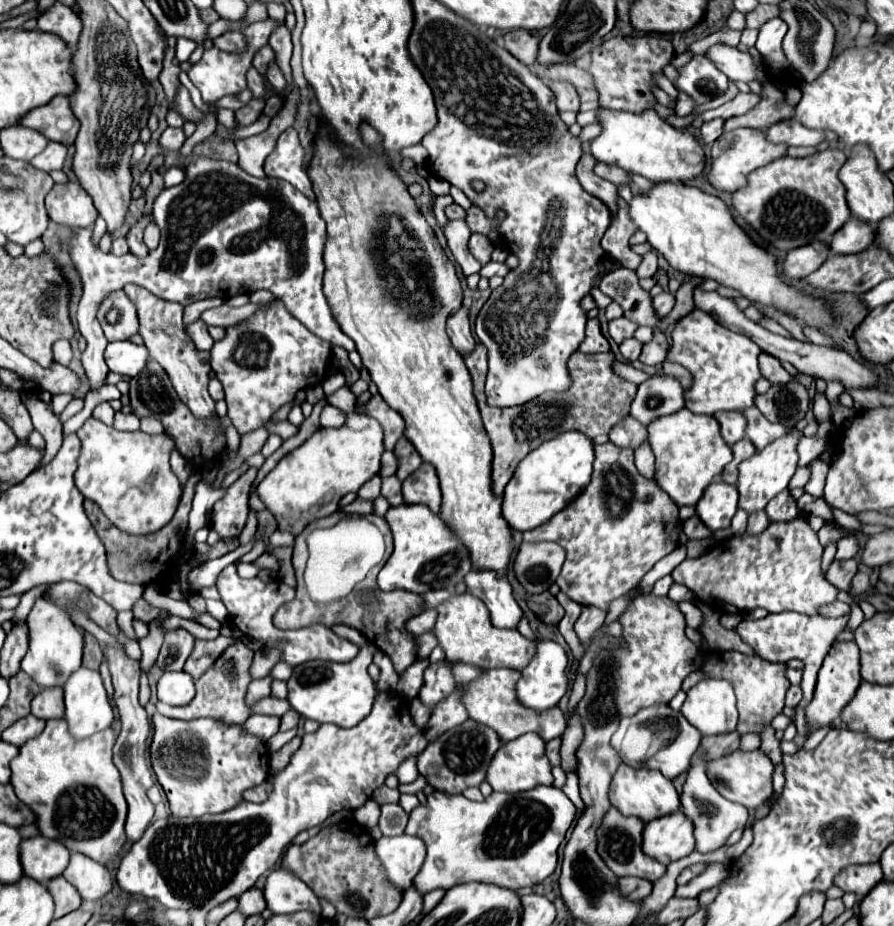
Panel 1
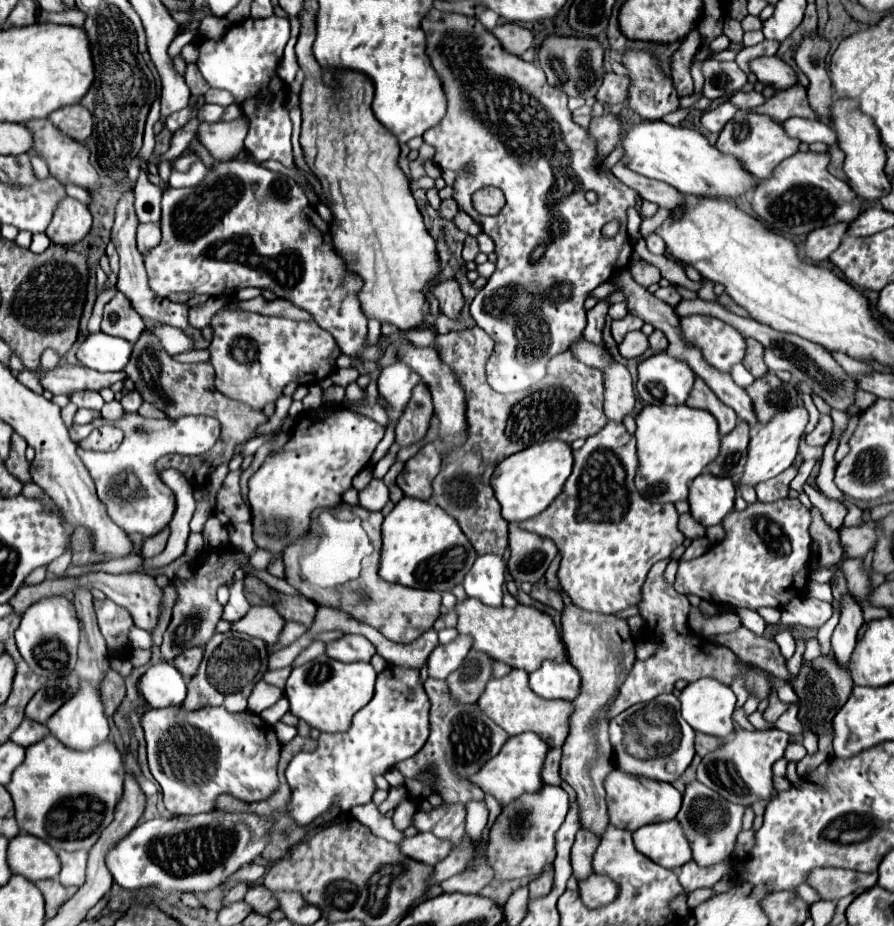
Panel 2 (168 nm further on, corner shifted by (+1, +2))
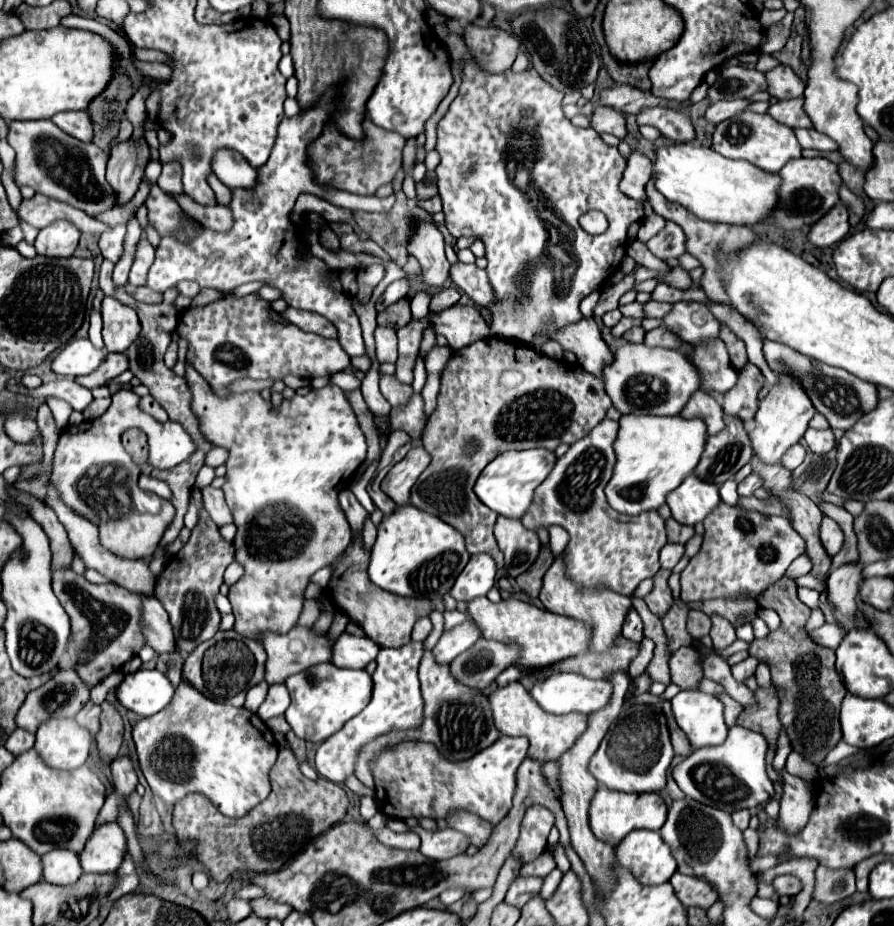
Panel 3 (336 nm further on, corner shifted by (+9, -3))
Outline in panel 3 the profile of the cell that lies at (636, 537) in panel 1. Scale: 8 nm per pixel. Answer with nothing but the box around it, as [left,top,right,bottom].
[522,419,666,595]

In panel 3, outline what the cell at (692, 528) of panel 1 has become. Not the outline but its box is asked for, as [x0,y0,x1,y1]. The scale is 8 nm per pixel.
[666,519,694,545]

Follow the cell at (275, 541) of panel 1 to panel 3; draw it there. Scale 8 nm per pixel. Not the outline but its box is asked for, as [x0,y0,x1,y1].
[224,563,244,587]

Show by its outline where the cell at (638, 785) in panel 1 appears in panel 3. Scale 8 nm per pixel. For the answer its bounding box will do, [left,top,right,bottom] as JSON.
[588,787,668,847]

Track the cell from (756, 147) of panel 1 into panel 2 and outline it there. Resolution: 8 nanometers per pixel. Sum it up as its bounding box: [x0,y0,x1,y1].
[716,112,800,180]

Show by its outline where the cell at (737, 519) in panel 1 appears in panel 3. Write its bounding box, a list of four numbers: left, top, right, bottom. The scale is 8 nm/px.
[720,479,738,505]

